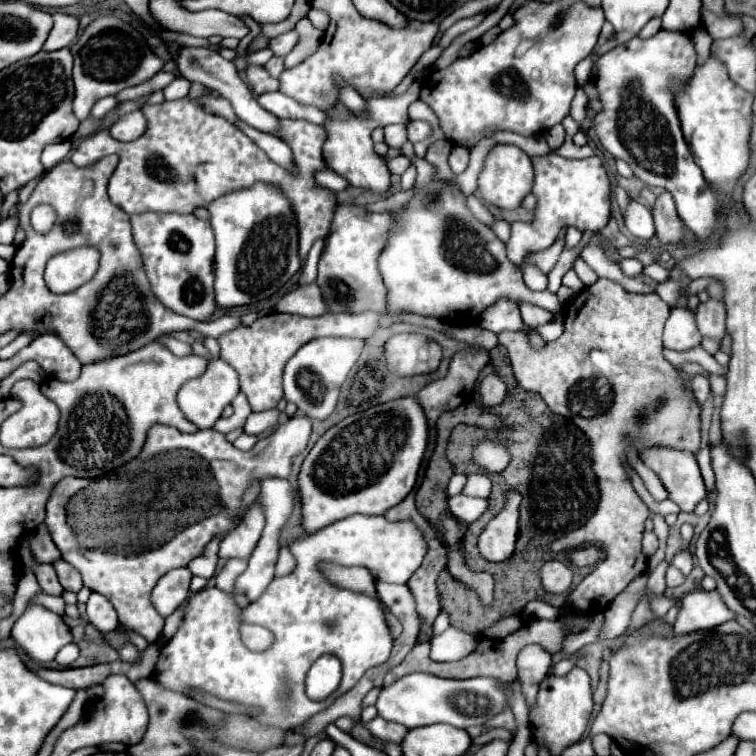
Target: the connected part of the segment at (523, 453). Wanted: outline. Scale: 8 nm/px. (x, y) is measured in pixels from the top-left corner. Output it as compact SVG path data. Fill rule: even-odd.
M502 345L490 351L490 363L483 370L488 370L488 373L496 371L508 385L506 399L500 405L492 407L490 411L500 413L500 417L508 427L506 431L498 433L498 441L506 441L506 447L510 449L510 465L502 473L488 473L494 485L488 497L490 505L488 511L468 527L464 537L464 557L470 569L488 571L494 575L496 579L494 601L488 607L484 607L475 591L452 579L448 571L440 573L438 577L442 609L450 613L450 621L454 627L466 627L466 631L472 635L482 635L482 631L492 623L496 623L498 619L512 613L520 613L524 605L532 599L542 599L554 607L560 607L566 601L572 585L566 593L548 593L548 589L542 589L540 571L549 560L557 557L550 551L550 543L586 525L586 521L594 515L600 497L598 479L592 473L590 443L586 441L586 435L576 425L572 425L570 419L550 413L548 405L542 401L542 397L538 397L538 393L528 393L516 385L508 353ZM510 489L516 489L522 495L516 549L508 561L488 563L480 555L476 541L482 529L490 523L490 519L498 515L498 509L502 509L506 501L506 491Z

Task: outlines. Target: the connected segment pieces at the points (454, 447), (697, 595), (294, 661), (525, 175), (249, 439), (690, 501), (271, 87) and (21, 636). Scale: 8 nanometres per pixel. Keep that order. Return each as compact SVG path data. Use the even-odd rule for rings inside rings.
M458 425L452 431L446 455L448 455L450 463L454 465L456 473L468 475L472 471L478 471L478 465L472 461L472 449L484 437L494 437L494 433L484 431L480 427L472 427L472 425Z
M692 591L682 597L682 607L678 611L674 633L686 635L690 631L714 629L726 621L736 619L736 613L726 607L720 593L714 591Z
M350 515L342 521L336 521L324 529L318 529L316 533L306 533L298 539L294 539L290 545L292 555L296 557L298 565L294 573L286 577L276 577L268 589L254 601L250 603L244 611L236 609L234 599L216 589L202 589L200 593L192 595L190 601L186 603L184 611L184 621L178 629L178 633L168 641L168 645L162 649L160 659L156 663L156 679L172 691L178 691L186 695L192 689L204 691L208 695L226 699L226 701L236 701L244 705L254 705L260 709L260 715L256 717L258 723L262 725L274 725L284 731L296 729L300 723L316 715L318 711L326 709L334 699L350 691L358 679L366 673L366 669L380 665L388 659L390 649L392 649L392 637L386 627L386 617L380 609L380 605L360 593L352 591L332 591L332 585L324 579L324 575L318 571L320 561L332 561L338 565L362 565L366 567L376 581L386 581L386 583L406 583L412 573L420 567L424 555L428 553L428 545L424 539L424 533L412 523L412 521L386 521L382 515L368 517L368 515ZM238 619L244 619L248 623L264 625L268 631L274 635L274 643L270 649L262 653L254 653L246 649L240 643L238 637ZM332 653L342 661L344 667L344 677L340 681L340 687L324 701L312 701L304 693L304 677L316 657Z
M496 145L490 151L486 165L478 177L478 191L480 191L482 199L488 205L494 205L500 209L518 209L522 199L532 191L532 185L534 185L532 161L522 149L518 149L514 145Z
M242 433L242 435L234 441L234 447L236 447L236 449L240 449L240 451L250 451L250 449L256 445L256 441L258 441L258 437Z
M652 447L644 455L644 463L658 473L670 499L684 511L692 513L706 497L704 481L694 455L664 447Z
M250 65L246 69L246 73L248 73L248 81L252 85L252 91L256 95L262 95L266 91L276 91L278 89L278 79L270 77L270 73L266 71L264 65Z
M38 605L26 607L12 627L12 637L32 663L50 663L66 643L72 643L62 617Z

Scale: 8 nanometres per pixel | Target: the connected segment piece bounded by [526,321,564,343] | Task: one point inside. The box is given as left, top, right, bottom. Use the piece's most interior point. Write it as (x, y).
(551, 331)

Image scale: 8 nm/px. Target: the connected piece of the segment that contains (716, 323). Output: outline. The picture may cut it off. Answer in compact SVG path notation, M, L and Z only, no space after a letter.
M706 301L702 305L698 305L696 309L696 323L698 329L704 337L714 337L714 339L722 339L726 333L724 327L724 303L720 301Z

